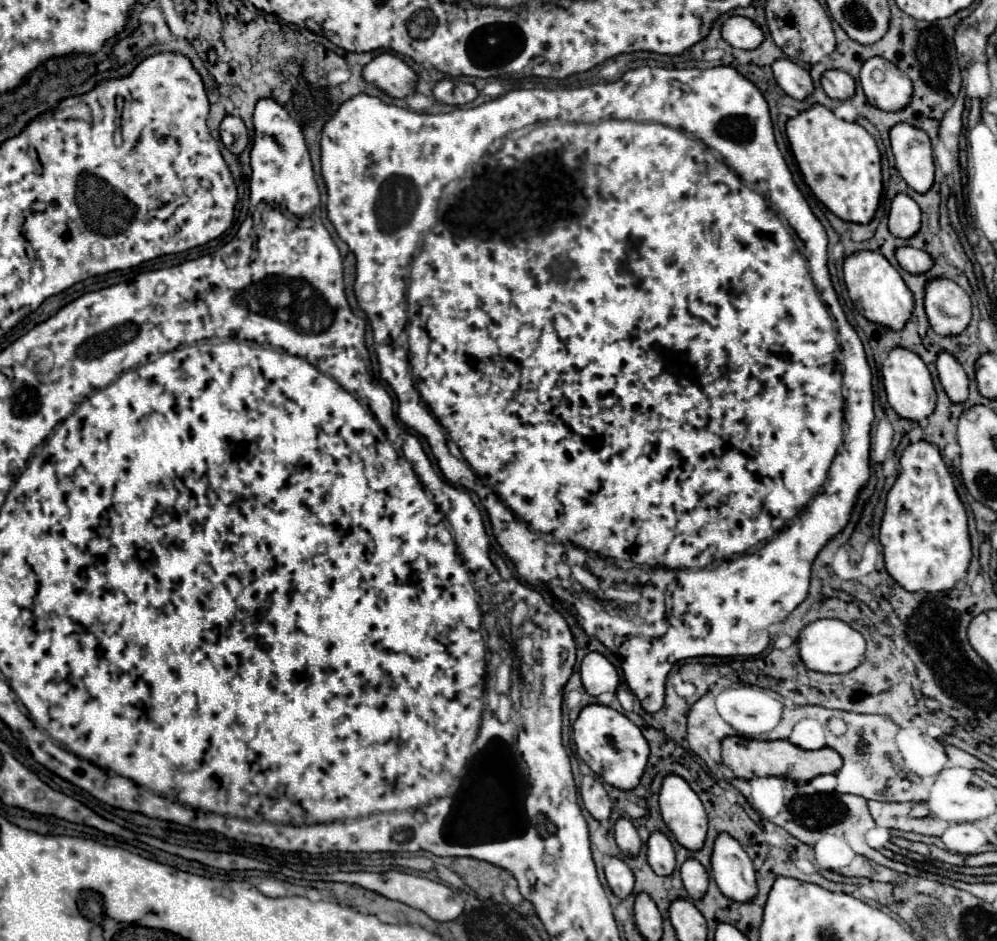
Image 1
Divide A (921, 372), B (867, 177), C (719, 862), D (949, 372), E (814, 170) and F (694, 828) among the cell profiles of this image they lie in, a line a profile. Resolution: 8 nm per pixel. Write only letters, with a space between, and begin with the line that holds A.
A
B E
C
D
F

